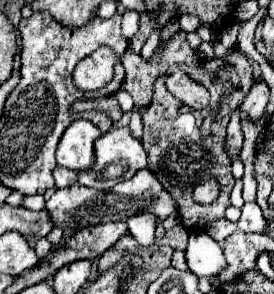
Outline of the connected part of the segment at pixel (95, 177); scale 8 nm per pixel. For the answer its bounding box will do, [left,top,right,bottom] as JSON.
[77,127,147,189]

